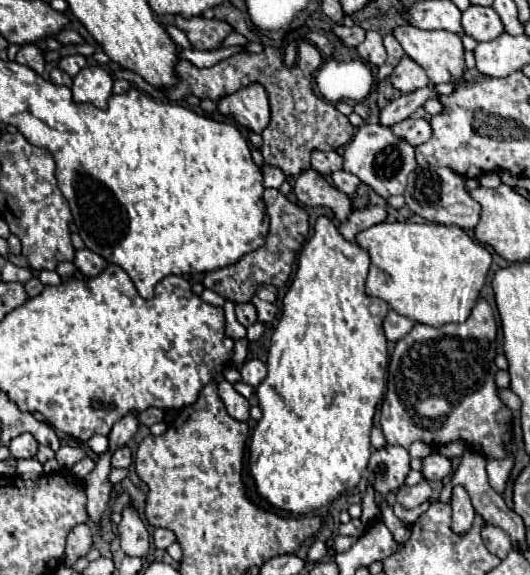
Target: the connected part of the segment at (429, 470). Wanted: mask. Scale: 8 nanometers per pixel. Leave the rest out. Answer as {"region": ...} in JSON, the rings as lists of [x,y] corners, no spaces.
{"region":[[[433,453],[429,457],[423,459],[423,467],[421,467],[421,475],[427,481],[437,481],[437,479],[445,479],[447,475],[451,475],[453,465],[447,457],[441,457],[439,453]]]}

